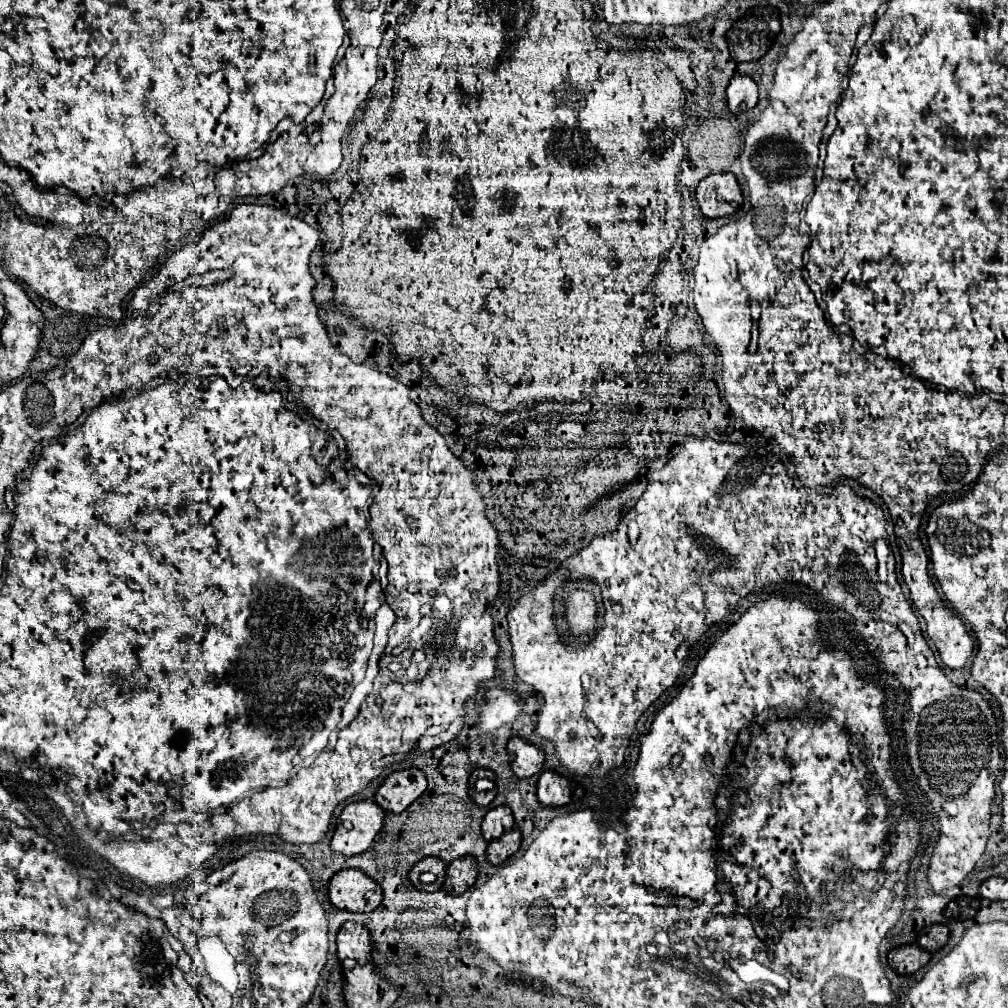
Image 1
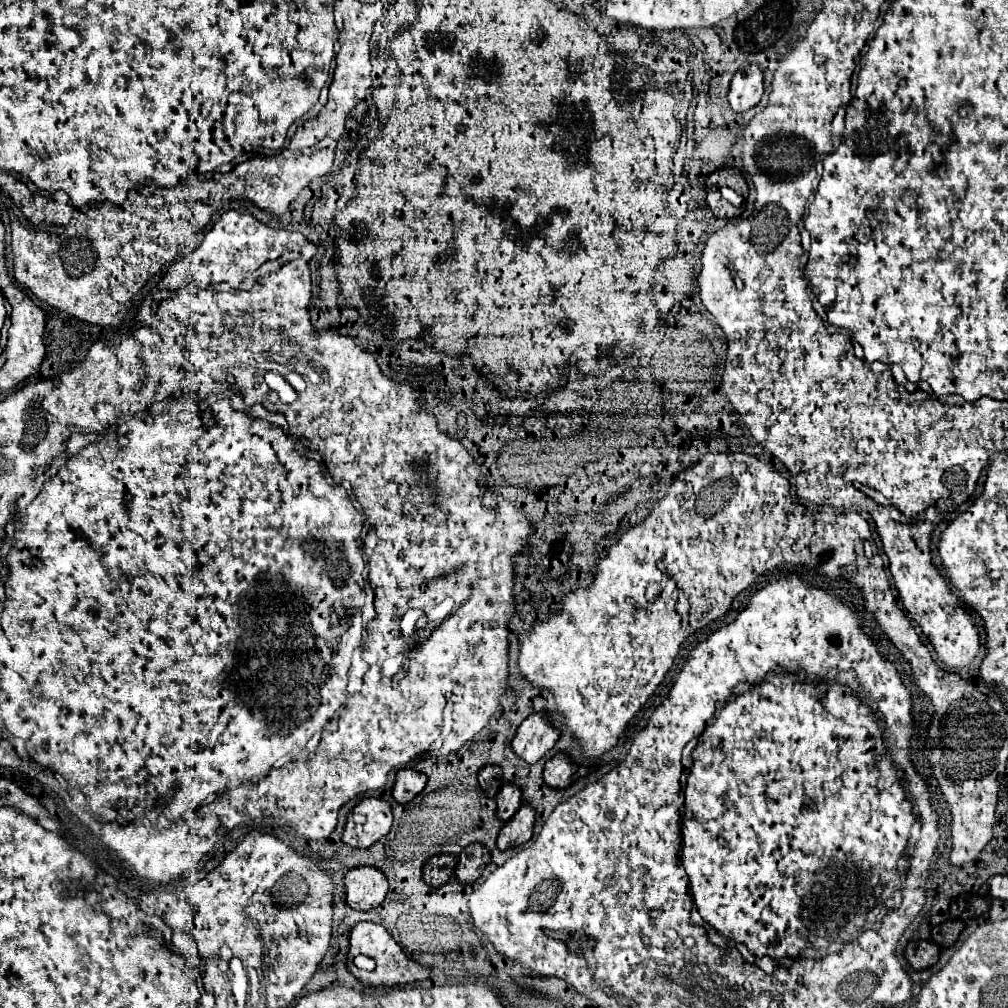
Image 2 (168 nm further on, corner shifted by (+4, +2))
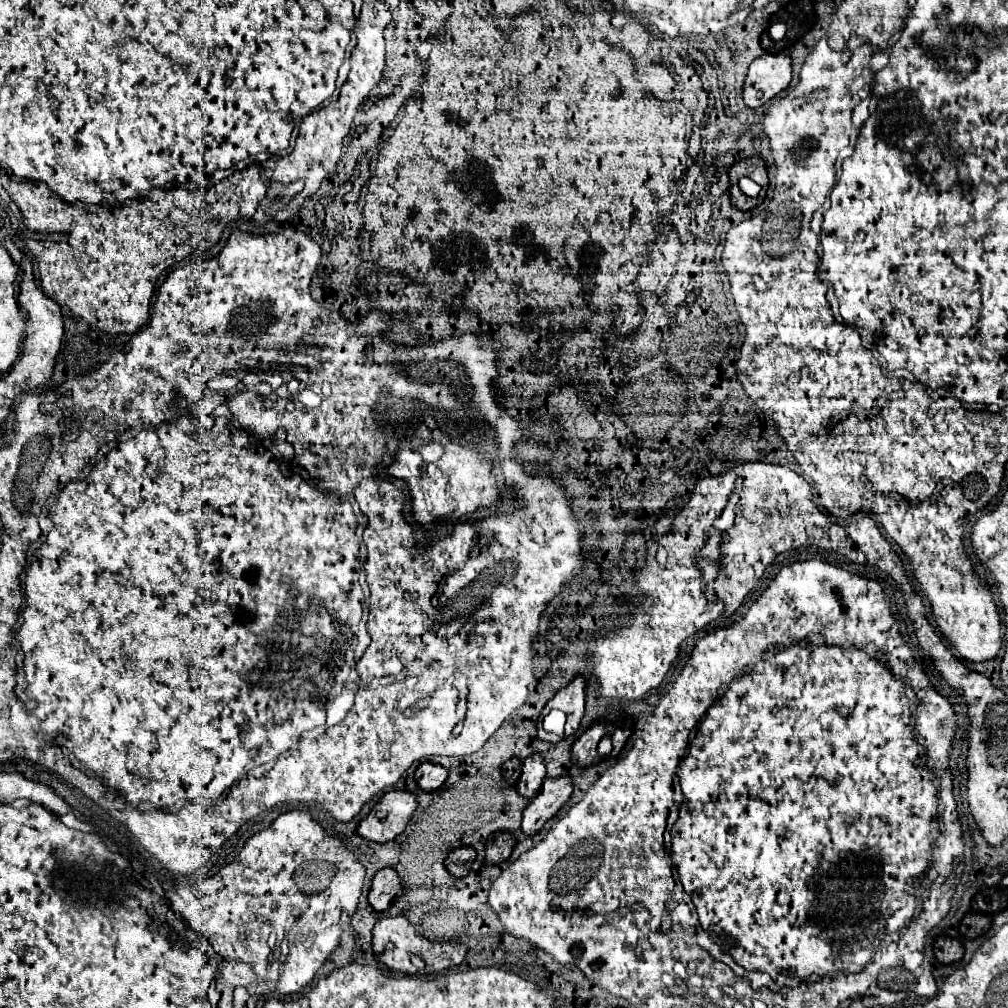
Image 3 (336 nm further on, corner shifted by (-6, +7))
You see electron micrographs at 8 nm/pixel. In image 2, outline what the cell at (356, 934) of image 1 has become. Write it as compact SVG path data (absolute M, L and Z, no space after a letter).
M358 922L352 930L350 930L350 956L356 954L364 954L370 956L378 962L376 970L366 972L366 970L356 970L354 966L348 966L350 974L354 974L356 980L360 980L364 986L404 986L404 984L414 984L420 982L424 978L428 978L430 970L418 966L414 960L410 960L404 950L396 944L396 940L388 934L388 930L380 924L374 922Z

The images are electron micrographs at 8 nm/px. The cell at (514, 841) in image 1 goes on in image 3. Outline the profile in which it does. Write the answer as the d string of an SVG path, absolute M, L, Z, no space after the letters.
M556 777L546 779L540 793L528 803L522 816L522 829L526 835L534 835L543 828L548 819L552 819L562 805L572 795L572 779Z

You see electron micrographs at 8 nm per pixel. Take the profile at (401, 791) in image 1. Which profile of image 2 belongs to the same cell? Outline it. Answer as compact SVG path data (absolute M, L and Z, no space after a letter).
M400 768L396 772L396 782L392 788L392 796L396 802L406 804L410 802L416 794L420 794L426 786L426 776L422 772L416 772L412 768Z

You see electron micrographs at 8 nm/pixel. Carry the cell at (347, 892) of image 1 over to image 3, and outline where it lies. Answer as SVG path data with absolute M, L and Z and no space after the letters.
M390 867L378 871L372 881L372 889L368 893L368 901L374 907L374 911L386 911L390 903L400 895L402 895L402 885L398 873Z

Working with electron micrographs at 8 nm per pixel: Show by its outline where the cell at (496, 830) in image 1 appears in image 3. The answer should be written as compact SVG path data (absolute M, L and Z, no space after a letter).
M534 753L534 755L526 757L522 775L520 775L520 783L518 783L520 795L532 799L538 793L538 789L542 787L544 779L546 779L546 763L544 763L542 755Z

